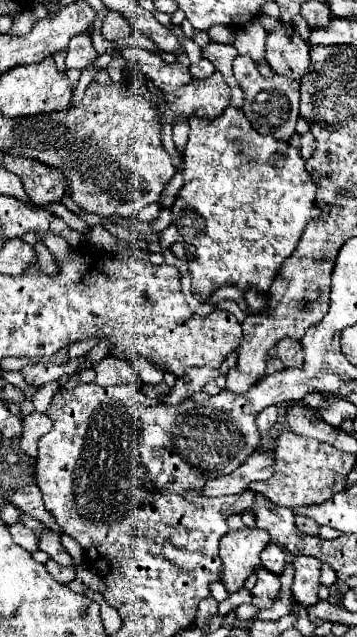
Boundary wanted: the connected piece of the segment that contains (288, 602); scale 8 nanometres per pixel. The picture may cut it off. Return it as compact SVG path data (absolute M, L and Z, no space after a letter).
M288 565L284 573L280 576L281 588L278 599L274 600L272 607L269 610L260 610L258 616L254 620L278 620L291 613L292 608L294 607L294 599L291 591L293 576L288 570L293 570L293 567Z

